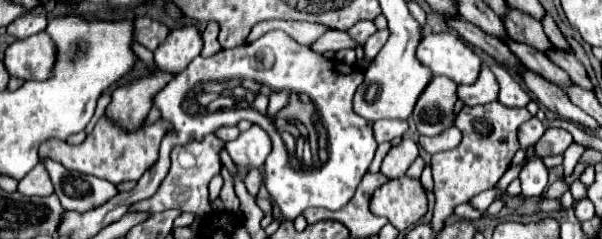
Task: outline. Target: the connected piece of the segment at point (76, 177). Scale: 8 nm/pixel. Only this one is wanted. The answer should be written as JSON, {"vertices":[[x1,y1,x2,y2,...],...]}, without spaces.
{"vertices":[[46,160,44,164,46,170,50,172,54,190,66,210,84,214,88,210,100,208,112,196,118,194,116,186,108,184,106,180,100,180,96,176,86,176,80,172,68,172,60,164,54,164,52,160]]}

